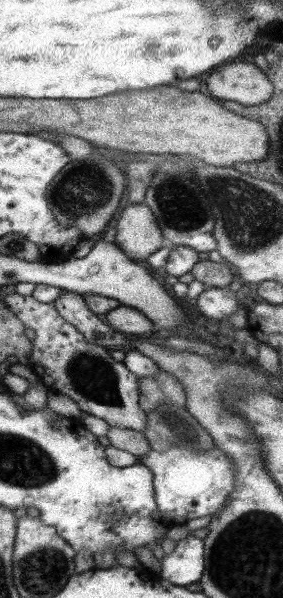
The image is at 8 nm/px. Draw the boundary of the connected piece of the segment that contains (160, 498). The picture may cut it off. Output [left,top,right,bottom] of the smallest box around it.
[136,444,233,528]

